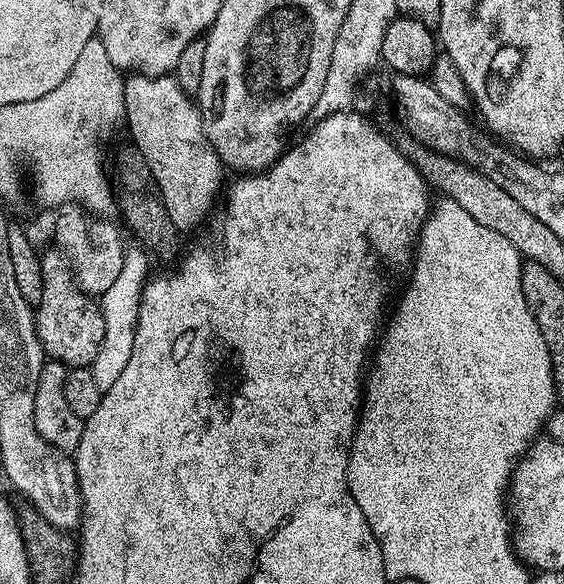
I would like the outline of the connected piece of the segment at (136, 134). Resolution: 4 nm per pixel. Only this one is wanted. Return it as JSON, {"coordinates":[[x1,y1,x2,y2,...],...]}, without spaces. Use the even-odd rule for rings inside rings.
{"coordinates":[[134,72,125,79,124,84,124,119,125,129,130,129,129,141,134,149,144,156,156,184,160,188,160,196,172,224,179,232,194,230,210,214,214,201,219,201,224,167,218,153,212,148,208,136,202,127,202,111,198,109,195,99,185,94,180,84,172,76,155,76]]}

